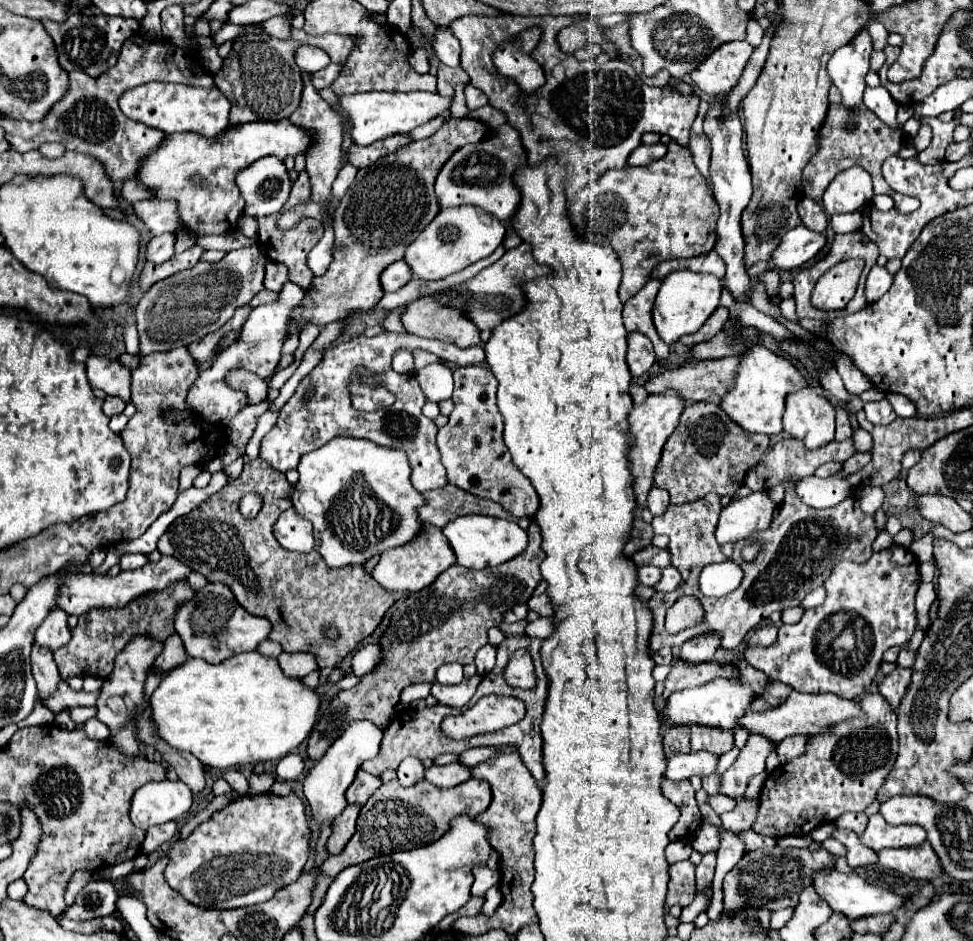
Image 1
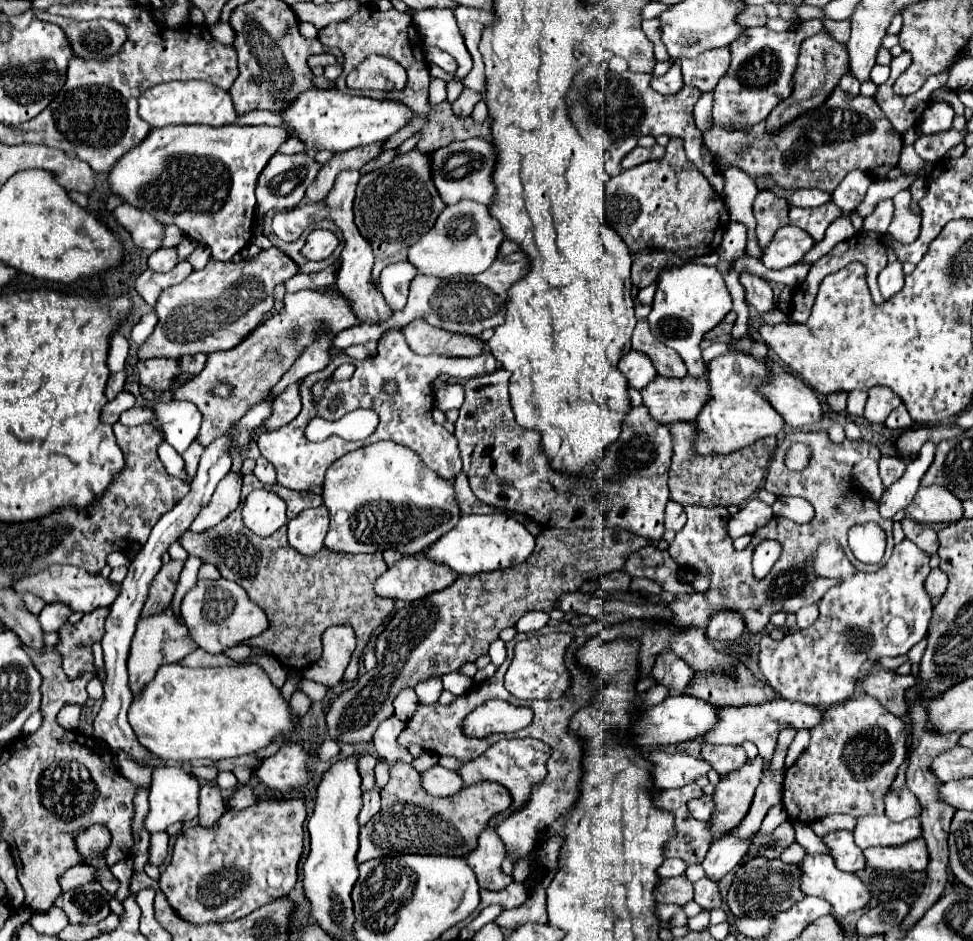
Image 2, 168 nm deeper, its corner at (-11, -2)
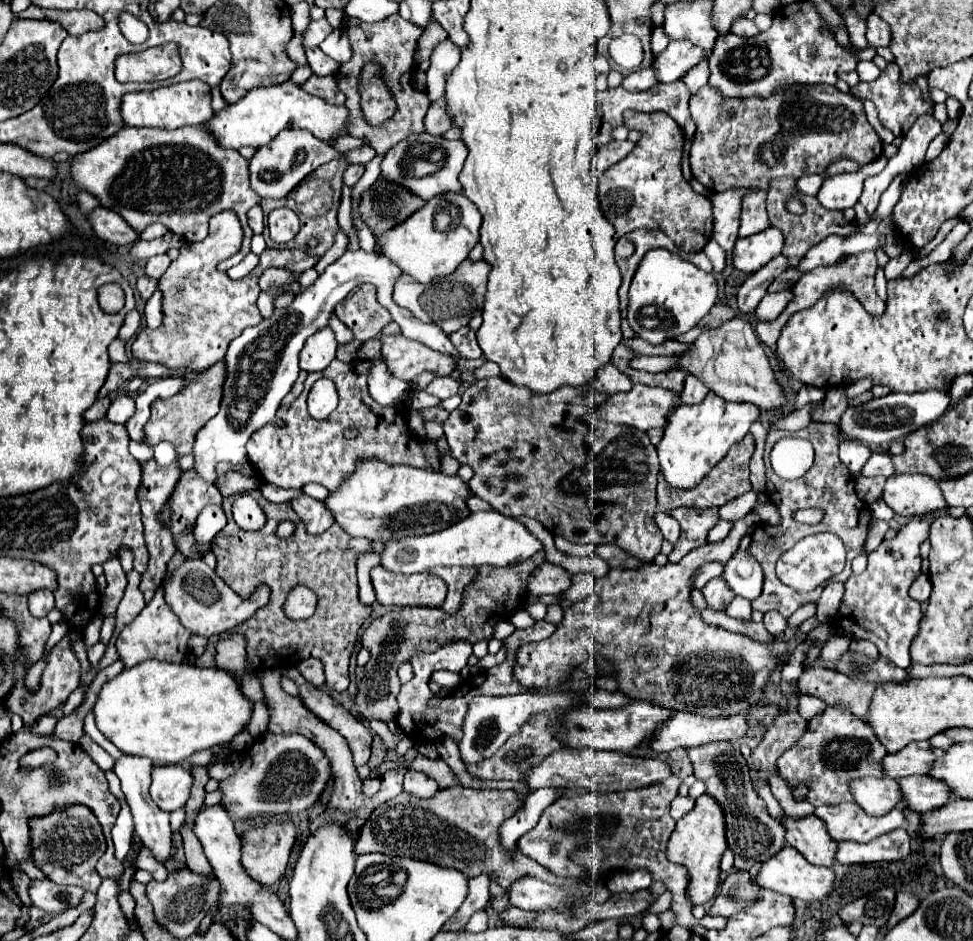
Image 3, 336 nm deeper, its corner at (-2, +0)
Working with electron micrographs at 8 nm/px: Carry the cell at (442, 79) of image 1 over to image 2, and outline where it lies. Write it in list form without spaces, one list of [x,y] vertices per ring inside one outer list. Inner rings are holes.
[[[464,89],[462,93],[460,93],[460,97],[452,103],[452,109],[454,109],[454,113],[456,115],[470,115],[472,113],[472,109],[474,109],[474,105],[478,103],[482,99],[482,95],[480,93],[476,93],[476,91],[472,91],[472,89]]]

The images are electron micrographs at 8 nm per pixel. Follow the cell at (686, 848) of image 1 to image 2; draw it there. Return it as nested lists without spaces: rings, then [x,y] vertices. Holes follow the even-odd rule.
[[[668,857],[664,863],[662,863],[662,867],[658,869],[658,875],[660,877],[676,877],[676,875],[682,875],[684,871],[686,871],[686,867],[688,867],[688,863],[684,861],[684,859],[678,859],[678,857]]]

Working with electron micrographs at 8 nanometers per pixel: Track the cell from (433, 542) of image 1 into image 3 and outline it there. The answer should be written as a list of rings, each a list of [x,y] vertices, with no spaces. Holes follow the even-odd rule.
[[[379,565],[371,569],[371,581],[377,601],[389,607],[441,607],[447,595],[447,585],[427,573],[391,575]]]

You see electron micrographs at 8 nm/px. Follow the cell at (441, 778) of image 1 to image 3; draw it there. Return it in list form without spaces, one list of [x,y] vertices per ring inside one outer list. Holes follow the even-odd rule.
[[[407,771],[405,781],[403,781],[403,789],[405,789],[409,795],[427,799],[427,797],[435,795],[435,791],[439,789],[439,785],[435,783],[435,779],[431,779],[429,775],[425,775],[425,773],[421,773],[421,771]]]

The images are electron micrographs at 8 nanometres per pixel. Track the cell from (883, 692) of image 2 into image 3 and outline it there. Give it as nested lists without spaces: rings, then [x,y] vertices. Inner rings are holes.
[[[813,667],[803,671],[797,687],[803,695],[819,697],[827,705],[847,709],[857,717],[867,713],[871,695],[877,689],[873,683],[853,681],[847,675],[839,675],[837,671],[823,667]]]

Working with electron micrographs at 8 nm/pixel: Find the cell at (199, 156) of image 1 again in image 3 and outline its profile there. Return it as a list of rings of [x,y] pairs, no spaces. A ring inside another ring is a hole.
[[[123,127],[119,133],[111,135],[97,147],[71,157],[71,177],[77,187],[81,187],[83,191],[97,197],[103,207],[119,213],[137,235],[141,235],[143,229],[147,225],[151,225],[153,221],[159,221],[169,231],[173,231],[175,235],[179,235],[181,239],[185,239],[189,243],[201,241],[207,237],[207,227],[209,227],[211,215],[225,211],[225,209],[235,209],[235,213],[241,219],[245,239],[243,239],[243,247],[237,255],[219,263],[219,271],[227,271],[229,267],[237,265],[251,251],[253,231],[247,225],[247,211],[261,201],[261,197],[249,185],[247,163],[249,161],[243,159],[239,155],[239,151],[219,147],[219,143],[215,143],[213,137],[203,127],[183,127],[179,131]]]

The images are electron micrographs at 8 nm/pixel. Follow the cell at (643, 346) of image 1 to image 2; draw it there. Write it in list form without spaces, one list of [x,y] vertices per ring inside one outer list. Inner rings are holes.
[[[642,351],[626,353],[620,359],[618,369],[626,375],[626,379],[630,381],[630,387],[636,387],[636,389],[644,389],[658,375],[652,359]]]

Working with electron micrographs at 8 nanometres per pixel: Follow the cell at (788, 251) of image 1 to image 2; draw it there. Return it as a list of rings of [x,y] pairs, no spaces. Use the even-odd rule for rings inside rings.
[[[788,225],[776,231],[772,245],[762,251],[762,263],[768,269],[786,269],[804,259],[808,249],[814,247],[814,239],[800,227]]]

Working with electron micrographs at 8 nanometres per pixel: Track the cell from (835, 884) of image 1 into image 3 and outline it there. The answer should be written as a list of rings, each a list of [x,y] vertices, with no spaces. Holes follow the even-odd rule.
[[[783,847],[771,859],[763,861],[755,877],[755,883],[759,887],[771,889],[771,891],[777,891],[777,893],[783,893],[783,895],[789,895],[793,899],[801,899],[807,903],[823,901],[833,891],[833,881],[835,881],[835,873],[829,867],[807,863],[807,859],[803,859],[803,855],[799,855],[799,851],[795,851],[793,847]]]

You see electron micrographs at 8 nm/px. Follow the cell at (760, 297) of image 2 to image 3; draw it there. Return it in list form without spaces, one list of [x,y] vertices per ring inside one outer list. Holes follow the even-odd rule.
[[[731,189],[725,193],[713,193],[709,199],[713,203],[713,239],[731,255],[731,245],[735,245],[739,217],[741,217],[741,197],[747,189]]]

